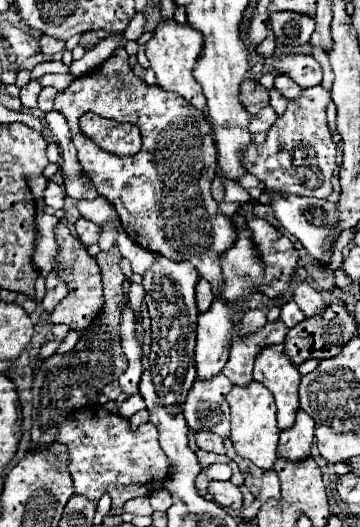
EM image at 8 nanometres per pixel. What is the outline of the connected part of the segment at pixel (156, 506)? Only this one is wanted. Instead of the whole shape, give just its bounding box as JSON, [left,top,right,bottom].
[149,489,171,511]

